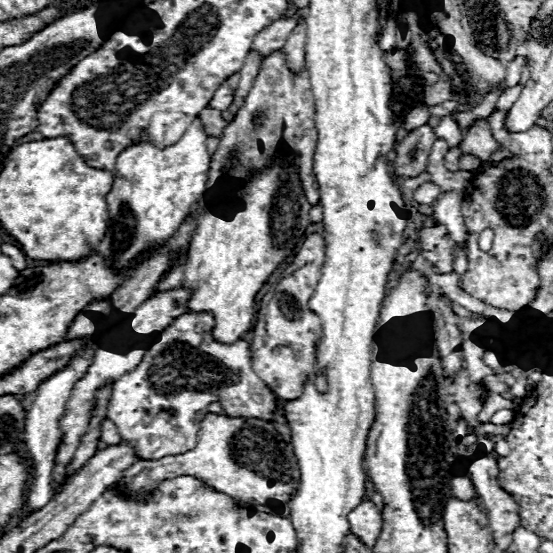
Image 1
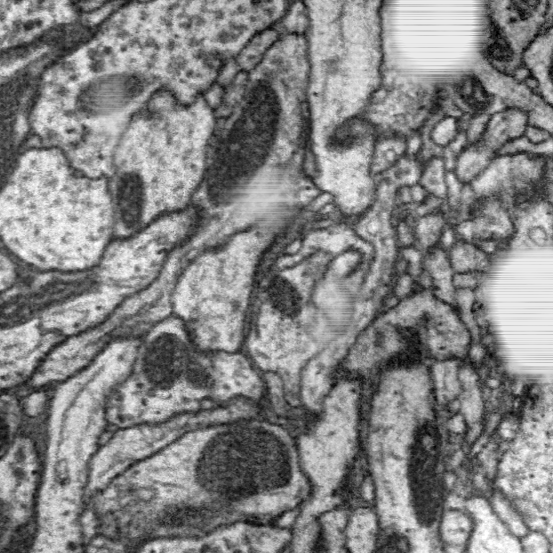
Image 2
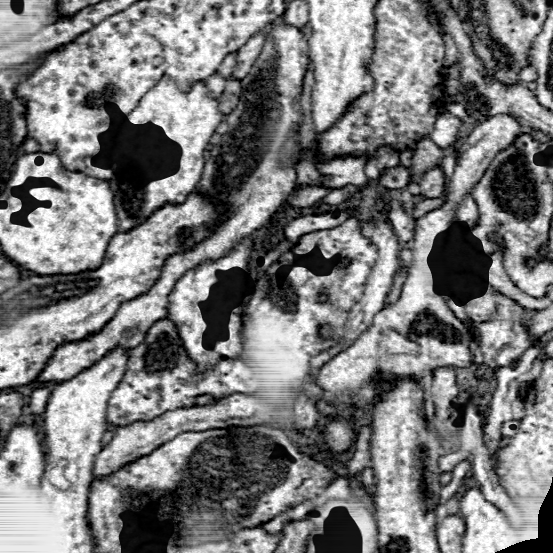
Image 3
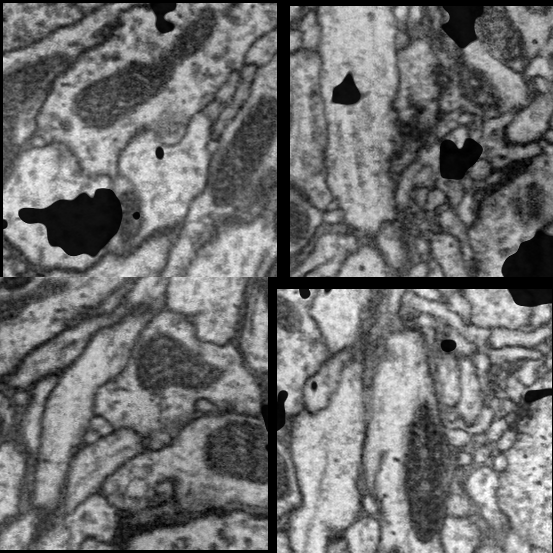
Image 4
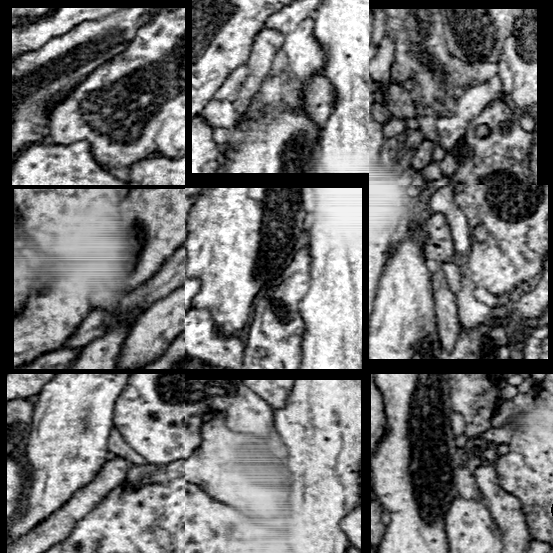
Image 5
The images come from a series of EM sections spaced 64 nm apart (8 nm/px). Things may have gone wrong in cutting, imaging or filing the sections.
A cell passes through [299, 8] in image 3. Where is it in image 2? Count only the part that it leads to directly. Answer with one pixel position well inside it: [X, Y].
[296, 21]

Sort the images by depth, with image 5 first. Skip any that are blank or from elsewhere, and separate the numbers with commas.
5, 1, 4, 2, 3

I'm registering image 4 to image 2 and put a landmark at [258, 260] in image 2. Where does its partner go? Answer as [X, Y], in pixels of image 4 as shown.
[261, 263]

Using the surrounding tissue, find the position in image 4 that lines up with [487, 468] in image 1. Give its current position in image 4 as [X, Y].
[485, 480]

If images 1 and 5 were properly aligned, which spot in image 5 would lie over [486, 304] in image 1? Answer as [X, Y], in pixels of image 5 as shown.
[481, 294]

